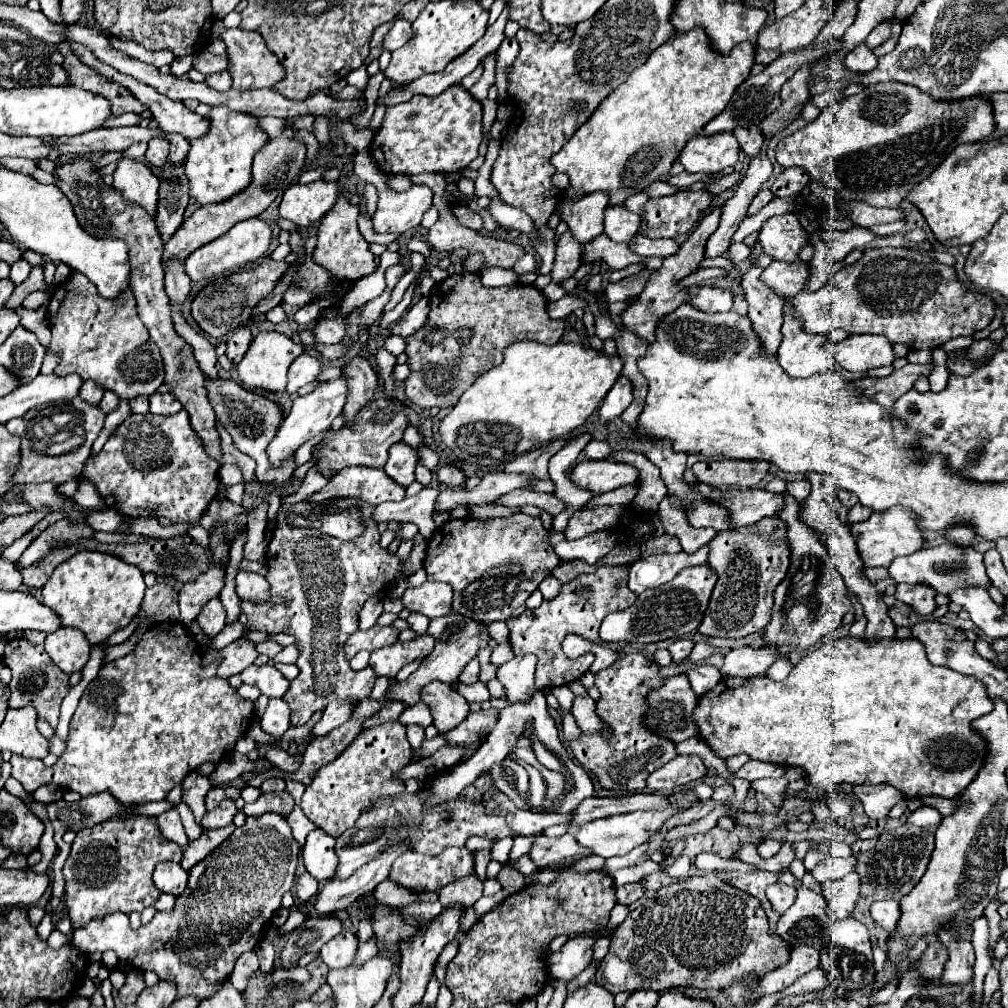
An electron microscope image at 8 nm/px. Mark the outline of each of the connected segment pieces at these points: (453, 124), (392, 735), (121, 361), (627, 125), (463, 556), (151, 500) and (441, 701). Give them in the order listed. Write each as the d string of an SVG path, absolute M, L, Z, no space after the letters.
M449 86L445 92L437 96L421 96L415 94L411 100L395 106L387 106L381 128L375 132L369 154L373 156L377 168L383 174L423 174L423 172L461 172L469 162L473 162L479 154L479 144L483 142L481 132L481 104L461 86Z
M389 720L373 728L365 728L357 738L329 764L321 766L311 784L305 786L301 798L303 814L327 834L337 838L353 828L357 818L385 798L397 798L405 792L405 782L397 774L411 762L411 746L405 734L407 726L399 720Z
M73 276L65 284L65 290L55 290L51 294L51 302L47 306L47 318L51 330L51 344L47 348L47 354L57 354L61 358L55 370L59 376L77 372L85 380L93 380L103 388L117 392L121 398L135 398L139 394L149 396L163 384L165 372L161 354L159 348L151 342L145 324L137 316L137 304L131 288L127 288L123 294L111 300L97 294L97 286L89 282L85 276Z
M695 28L687 34L677 32L667 46L655 50L643 66L629 74L627 82L619 86L619 90L603 100L603 106L599 106L599 110L571 136L571 140L551 156L551 164L557 172L565 172L569 176L573 190L583 194L603 190L609 194L607 206L623 206L629 196L647 190L671 170L683 146L727 106L735 88L747 80L753 60L755 50L749 42L735 46L729 56L721 56L709 46L709 38L703 28Z
M517 512L507 518L495 520L459 518L445 522L435 530L435 534L427 542L425 572L427 580L445 582L453 588L453 612L481 622L497 622L507 620L515 608L525 604L525 600L533 594L533 590L541 584L549 570L553 570L559 562L561 558L555 554L549 542L549 532L543 528L543 520L539 516Z
M185 410L173 416L131 414L101 452L87 458L81 478L97 488L107 508L127 518L165 516L173 522L197 522L217 496L219 462L205 452Z
M439 680L423 686L421 700L431 708L433 724L439 726L439 732L441 732L441 726L445 732L453 730L471 712L467 700L451 684L445 684Z

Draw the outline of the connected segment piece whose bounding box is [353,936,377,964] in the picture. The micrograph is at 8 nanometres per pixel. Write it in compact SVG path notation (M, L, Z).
M375 936L369 938L369 940L365 940L365 942L361 942L361 944L359 944L359 954L357 954L357 958L355 958L353 964L367 962L367 958L369 958L371 954L375 954L375 950L377 950L377 938L375 938Z

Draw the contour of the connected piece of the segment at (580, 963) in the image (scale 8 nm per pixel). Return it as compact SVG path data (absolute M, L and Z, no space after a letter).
M599 934L595 936L577 936L577 938L569 938L569 942L563 946L561 952L551 954L547 958L547 966L549 966L549 974L557 980L565 980L569 982L571 978L579 976L589 964L591 964L591 946L595 942Z

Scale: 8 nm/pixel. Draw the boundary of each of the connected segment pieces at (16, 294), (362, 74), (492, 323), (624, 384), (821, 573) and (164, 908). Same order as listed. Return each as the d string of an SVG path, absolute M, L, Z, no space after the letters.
M33 266L33 268L31 268L29 278L27 278L25 282L21 282L19 286L15 286L15 290L13 290L7 306L9 306L9 308L21 306L21 302L25 300L25 296L31 294L31 292L35 292L35 290L41 290L41 292L45 292L45 294L51 294L51 292L53 292L53 288L45 282L43 266Z
M361 66L361 68L353 70L353 72L347 76L347 84L359 90L359 96L357 96L355 100L359 100L359 102L363 102L363 100L365 100L365 90L367 90L367 86L369 86L369 78L371 78L371 76L367 74L365 66Z
M459 272L449 276L447 280L435 284L429 294L429 316L427 322L411 336L405 338L407 348L405 354L409 356L411 374L405 380L405 394L407 398L421 408L451 408L455 400L475 382L479 374L503 362L503 350L509 344L521 340L533 340L541 344L557 344L563 336L563 320L553 320L547 314L547 298L535 286L503 286L503 288L485 288L481 284L481 272Z
M619 376L613 388L607 392L601 408L599 408L599 420L609 422L623 414L623 410L631 404L631 382L625 376Z
M783 492L783 500L785 506L779 518L783 518L789 526L787 538L791 546L791 566L787 578L775 590L771 622L765 626L763 634L767 638L767 644L779 646L781 656L789 656L791 652L805 650L821 636L837 630L841 626L843 614L851 610L851 600L841 574L835 570L835 566L827 566L831 556L819 542L817 534L797 520L801 504L797 504L795 498L791 498L787 492Z
M163 894L163 896L159 896L159 902L155 902L155 908L159 910L159 912L173 912L175 910L175 896L173 894Z

